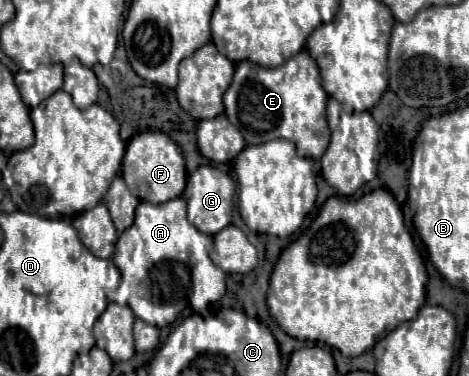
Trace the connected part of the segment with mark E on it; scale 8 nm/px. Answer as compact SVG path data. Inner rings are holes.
M302 50L280 68L258 68L252 62L238 62L234 80L224 94L224 112L228 120L244 134L246 144L264 144L268 140L290 140L296 144L300 158L320 160L330 136L326 124L326 100L320 70L312 56Z

